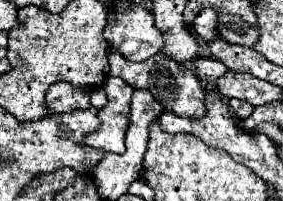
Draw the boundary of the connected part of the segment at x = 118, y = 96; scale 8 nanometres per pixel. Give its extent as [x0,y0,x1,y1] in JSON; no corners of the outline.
[84,78,134,154]

